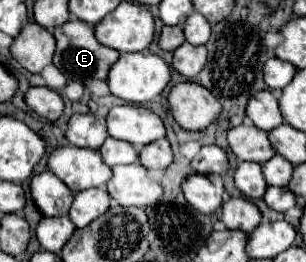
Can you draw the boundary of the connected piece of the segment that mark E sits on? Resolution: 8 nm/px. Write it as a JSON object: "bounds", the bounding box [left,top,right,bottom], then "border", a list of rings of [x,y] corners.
{"bounds":[54,19,120,83],"border":[[[70,19],[64,25],[54,29],[54,37],[56,37],[56,55],[54,55],[54,65],[62,71],[62,75],[68,81],[80,81],[86,83],[88,79],[102,79],[106,81],[110,67],[116,63],[116,59],[120,57],[120,53],[116,49],[110,49],[106,45],[102,45],[96,35],[94,35],[94,27],[90,23],[84,23],[80,19]]]}

